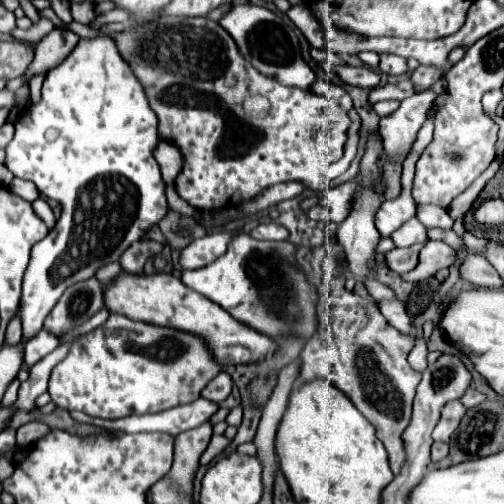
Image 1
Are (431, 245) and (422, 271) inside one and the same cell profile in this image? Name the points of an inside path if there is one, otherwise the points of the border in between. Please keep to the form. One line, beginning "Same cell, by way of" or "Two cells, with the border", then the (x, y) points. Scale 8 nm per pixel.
Same cell, by way of (434, 259)

